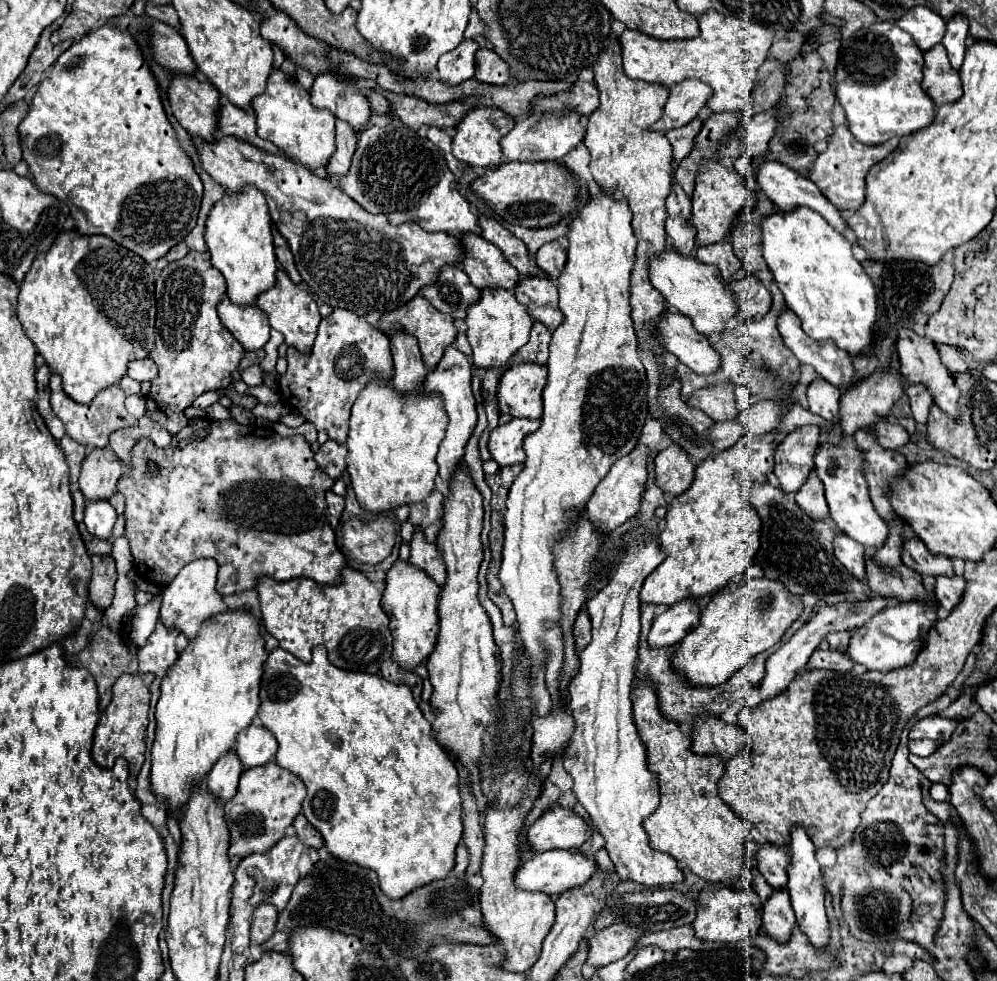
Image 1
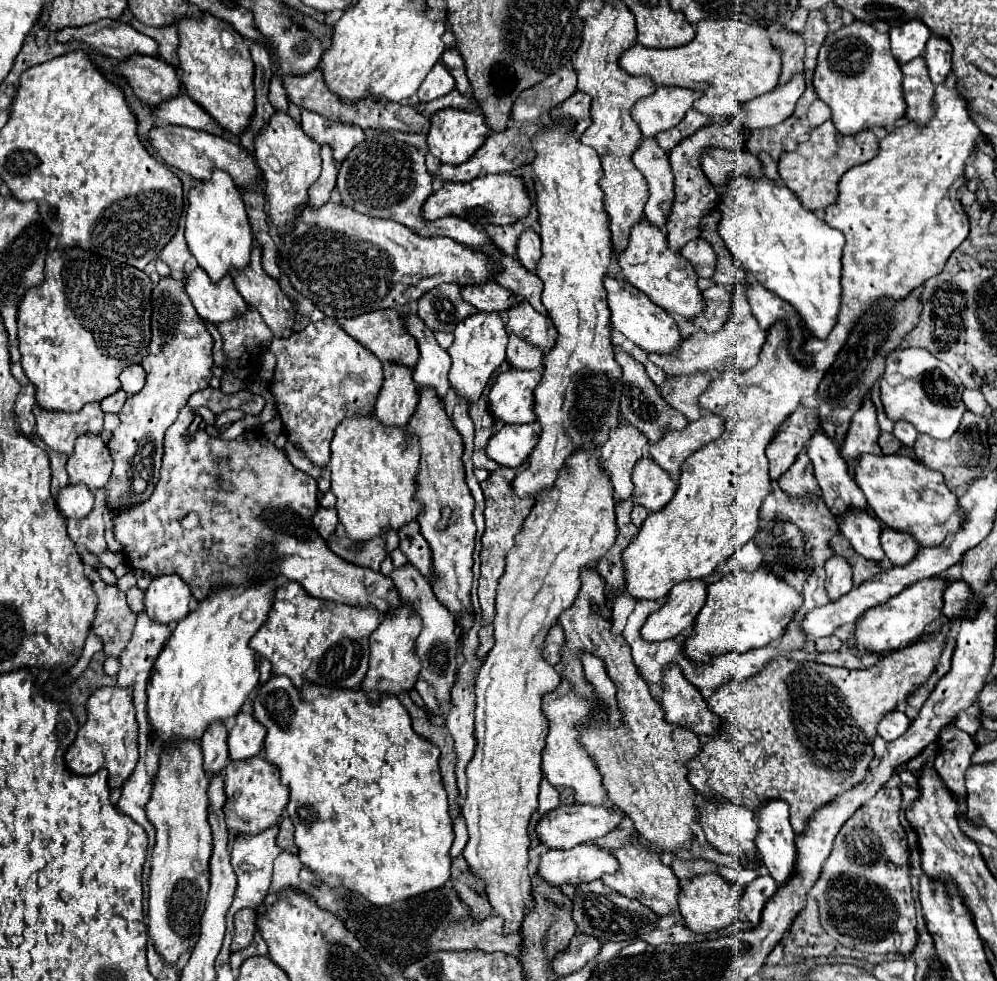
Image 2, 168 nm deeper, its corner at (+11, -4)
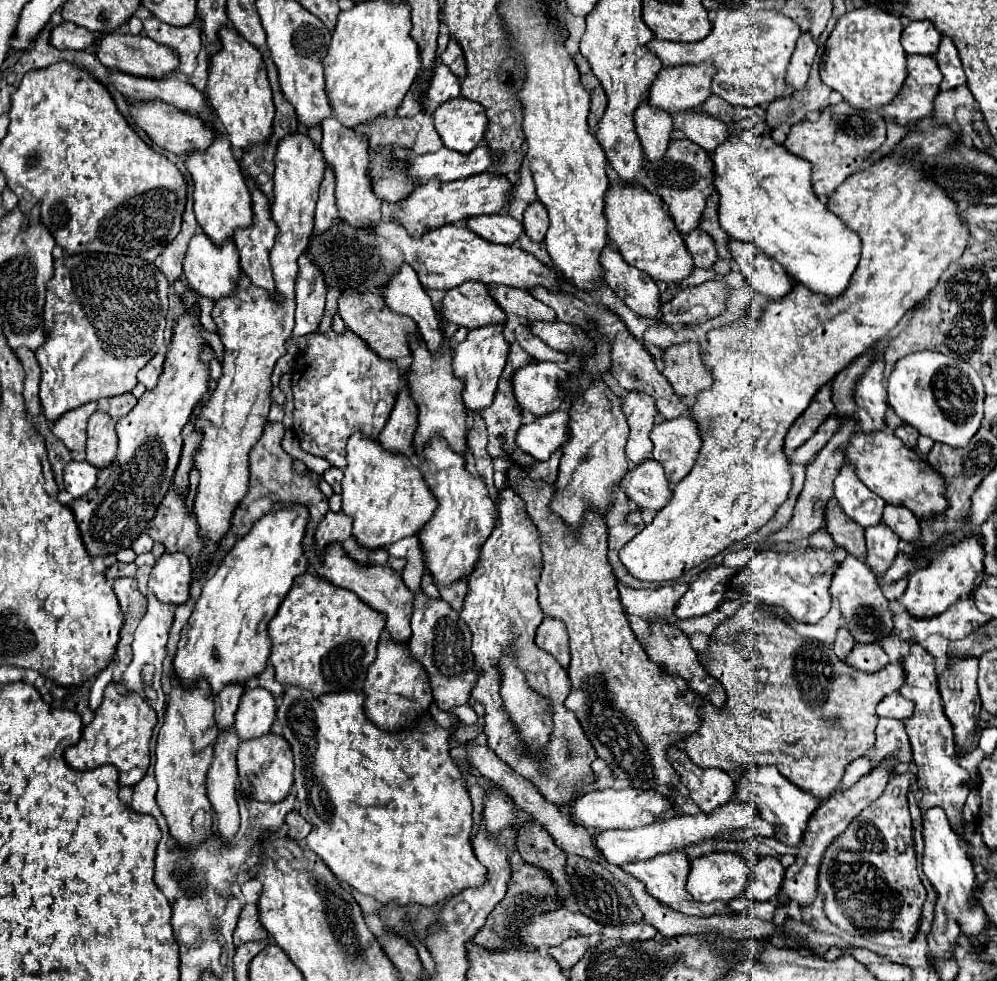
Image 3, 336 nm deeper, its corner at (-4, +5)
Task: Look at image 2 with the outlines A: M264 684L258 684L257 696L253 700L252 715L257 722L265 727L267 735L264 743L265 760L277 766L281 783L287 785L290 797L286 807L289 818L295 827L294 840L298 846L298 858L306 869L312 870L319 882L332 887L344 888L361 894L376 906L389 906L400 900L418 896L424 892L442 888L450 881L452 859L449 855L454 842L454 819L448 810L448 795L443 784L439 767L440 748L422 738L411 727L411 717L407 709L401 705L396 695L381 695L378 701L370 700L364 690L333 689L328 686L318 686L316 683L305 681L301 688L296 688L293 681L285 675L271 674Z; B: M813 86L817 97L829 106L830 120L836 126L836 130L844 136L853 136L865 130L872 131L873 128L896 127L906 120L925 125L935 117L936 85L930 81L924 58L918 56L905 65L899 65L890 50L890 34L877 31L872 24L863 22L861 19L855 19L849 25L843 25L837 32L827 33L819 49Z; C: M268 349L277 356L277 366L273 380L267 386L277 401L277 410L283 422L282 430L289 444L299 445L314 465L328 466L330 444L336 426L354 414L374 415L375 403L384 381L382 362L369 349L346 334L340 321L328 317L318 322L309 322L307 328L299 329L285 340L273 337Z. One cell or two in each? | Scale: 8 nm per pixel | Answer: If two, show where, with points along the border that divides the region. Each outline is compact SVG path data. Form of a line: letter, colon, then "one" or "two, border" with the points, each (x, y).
A: one
B: two, border (901, 65), (900, 70), (903, 75), (901, 85), (905, 103), (905, 117), (907, 119)
C: one

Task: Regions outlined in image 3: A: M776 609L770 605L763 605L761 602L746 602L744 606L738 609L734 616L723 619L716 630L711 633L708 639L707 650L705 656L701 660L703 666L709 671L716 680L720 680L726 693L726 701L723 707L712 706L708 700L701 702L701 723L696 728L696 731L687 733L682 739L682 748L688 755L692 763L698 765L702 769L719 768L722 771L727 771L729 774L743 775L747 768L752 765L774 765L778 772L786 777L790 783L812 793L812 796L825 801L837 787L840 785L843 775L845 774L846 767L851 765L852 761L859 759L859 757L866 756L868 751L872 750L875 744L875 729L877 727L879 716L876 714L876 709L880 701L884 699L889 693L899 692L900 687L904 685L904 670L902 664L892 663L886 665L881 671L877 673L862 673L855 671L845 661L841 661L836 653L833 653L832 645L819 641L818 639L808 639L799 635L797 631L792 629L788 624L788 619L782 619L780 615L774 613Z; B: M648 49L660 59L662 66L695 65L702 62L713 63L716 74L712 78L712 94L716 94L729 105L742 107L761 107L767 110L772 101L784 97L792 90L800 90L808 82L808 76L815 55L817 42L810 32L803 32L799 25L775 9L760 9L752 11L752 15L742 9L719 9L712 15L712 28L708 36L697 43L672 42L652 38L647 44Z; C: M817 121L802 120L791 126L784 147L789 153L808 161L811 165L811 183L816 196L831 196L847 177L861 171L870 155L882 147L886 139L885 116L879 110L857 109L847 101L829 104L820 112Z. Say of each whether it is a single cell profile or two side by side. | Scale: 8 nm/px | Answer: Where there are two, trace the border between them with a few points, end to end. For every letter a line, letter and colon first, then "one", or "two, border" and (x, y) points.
A: one
B: two, border (802, 31), (795, 40), (794, 49), (791, 52), (786, 68), (786, 82), (792, 89)
C: one

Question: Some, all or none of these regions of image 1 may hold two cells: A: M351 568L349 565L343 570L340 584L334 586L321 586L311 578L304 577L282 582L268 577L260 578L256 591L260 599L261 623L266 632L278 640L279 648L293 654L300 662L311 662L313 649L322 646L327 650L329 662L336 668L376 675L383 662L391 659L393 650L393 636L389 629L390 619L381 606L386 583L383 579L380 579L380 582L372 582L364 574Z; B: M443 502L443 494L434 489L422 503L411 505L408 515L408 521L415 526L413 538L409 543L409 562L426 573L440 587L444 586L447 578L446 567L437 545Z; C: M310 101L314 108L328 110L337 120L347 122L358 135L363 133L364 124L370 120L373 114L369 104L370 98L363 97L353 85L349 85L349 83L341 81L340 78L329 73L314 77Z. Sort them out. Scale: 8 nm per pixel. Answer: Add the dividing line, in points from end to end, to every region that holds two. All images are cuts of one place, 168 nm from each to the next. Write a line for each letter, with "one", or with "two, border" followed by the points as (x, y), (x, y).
A: one
B: two, border (415, 529), (419, 529), (428, 542), (436, 544)
C: one

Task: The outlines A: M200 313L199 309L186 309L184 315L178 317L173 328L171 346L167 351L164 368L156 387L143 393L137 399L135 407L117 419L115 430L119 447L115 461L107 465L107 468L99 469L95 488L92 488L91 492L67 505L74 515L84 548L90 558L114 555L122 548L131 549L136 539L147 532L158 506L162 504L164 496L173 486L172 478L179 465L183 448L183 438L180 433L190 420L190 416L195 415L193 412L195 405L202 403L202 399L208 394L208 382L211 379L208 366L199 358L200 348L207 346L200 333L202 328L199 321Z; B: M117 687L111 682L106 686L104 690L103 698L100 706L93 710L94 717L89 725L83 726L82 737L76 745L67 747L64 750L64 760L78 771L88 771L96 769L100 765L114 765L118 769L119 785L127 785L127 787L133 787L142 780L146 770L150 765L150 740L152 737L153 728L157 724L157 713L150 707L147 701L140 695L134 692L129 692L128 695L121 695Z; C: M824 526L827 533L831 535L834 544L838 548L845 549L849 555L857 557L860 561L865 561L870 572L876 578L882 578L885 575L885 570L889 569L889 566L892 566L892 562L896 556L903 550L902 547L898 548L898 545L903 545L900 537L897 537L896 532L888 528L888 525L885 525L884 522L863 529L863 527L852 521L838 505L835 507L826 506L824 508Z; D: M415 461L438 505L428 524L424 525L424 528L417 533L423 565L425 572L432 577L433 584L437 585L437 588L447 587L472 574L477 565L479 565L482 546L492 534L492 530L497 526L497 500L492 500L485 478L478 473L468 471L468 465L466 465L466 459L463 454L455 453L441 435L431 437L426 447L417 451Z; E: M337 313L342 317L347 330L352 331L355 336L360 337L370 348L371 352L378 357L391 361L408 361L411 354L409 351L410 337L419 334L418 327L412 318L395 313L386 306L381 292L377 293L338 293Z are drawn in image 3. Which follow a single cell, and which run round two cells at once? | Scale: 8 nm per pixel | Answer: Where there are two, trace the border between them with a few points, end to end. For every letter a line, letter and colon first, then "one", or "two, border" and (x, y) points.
A: one
B: one
C: two, border (865, 529), (865, 545), (865, 560)
D: one
E: one

